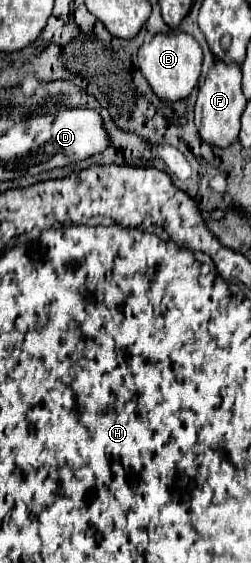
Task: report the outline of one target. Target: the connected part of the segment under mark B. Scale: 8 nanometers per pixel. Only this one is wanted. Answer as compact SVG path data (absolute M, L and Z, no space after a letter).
M154 34L138 50L138 66L142 76L162 100L174 102L186 98L198 84L202 70L202 48L190 34Z

